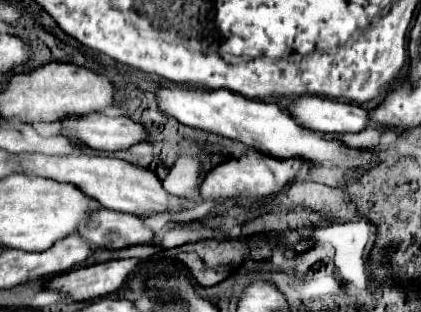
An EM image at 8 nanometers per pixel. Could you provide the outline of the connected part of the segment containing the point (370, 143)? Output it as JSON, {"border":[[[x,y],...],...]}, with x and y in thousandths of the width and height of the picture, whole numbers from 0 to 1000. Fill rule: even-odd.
{"border":[[[872,410],[872,417],[848,423],[848,429],[767,429],[767,436],[805,442],[810,455],[819,455],[824,468],[838,468],[848,481],[872,481],[872,474],[886,474],[900,455],[905,423],[886,417],[886,410]]]}

